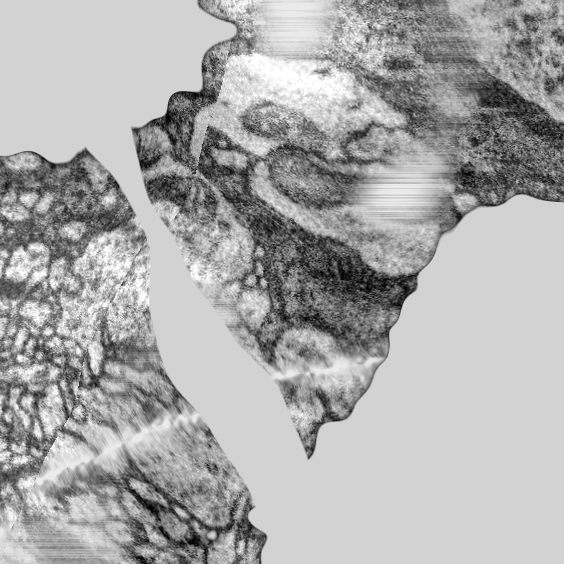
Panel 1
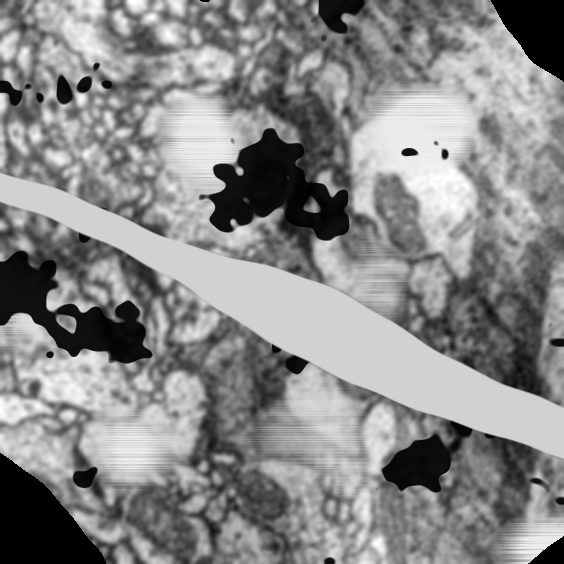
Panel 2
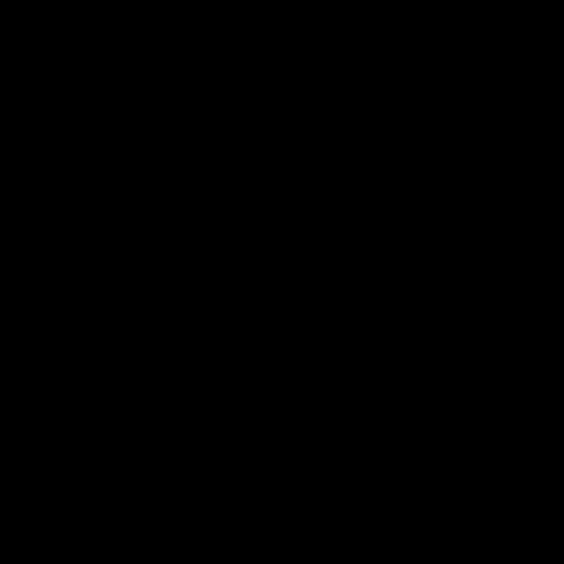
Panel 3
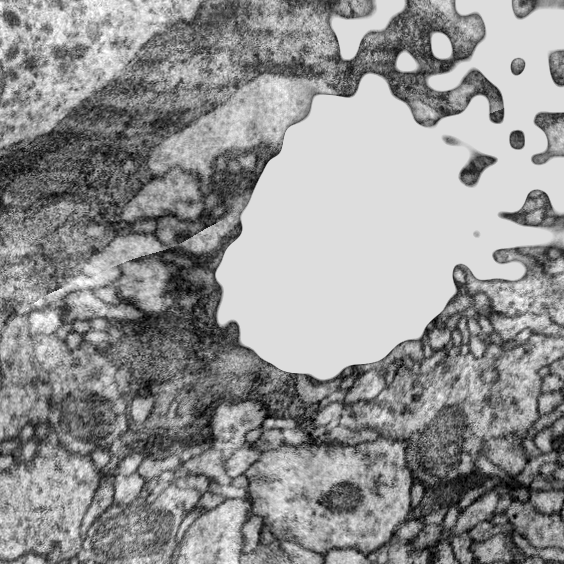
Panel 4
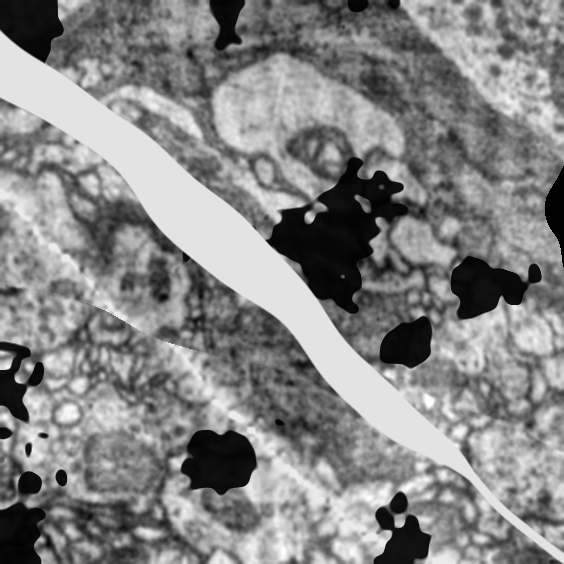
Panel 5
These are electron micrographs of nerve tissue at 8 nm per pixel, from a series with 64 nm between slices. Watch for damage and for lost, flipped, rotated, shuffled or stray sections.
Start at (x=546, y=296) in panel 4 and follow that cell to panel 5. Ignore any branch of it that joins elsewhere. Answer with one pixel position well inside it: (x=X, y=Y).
(x=14, y=277)

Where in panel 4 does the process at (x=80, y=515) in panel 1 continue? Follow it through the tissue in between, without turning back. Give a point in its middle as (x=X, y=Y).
(x=497, y=548)

